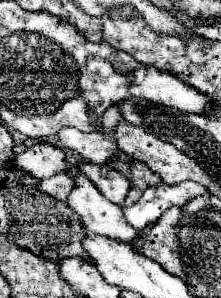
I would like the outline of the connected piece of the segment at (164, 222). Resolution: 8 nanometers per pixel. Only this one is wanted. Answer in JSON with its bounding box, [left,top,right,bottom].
[142,205,188,281]

